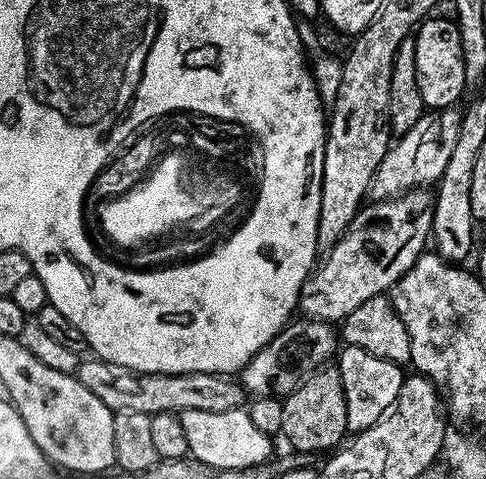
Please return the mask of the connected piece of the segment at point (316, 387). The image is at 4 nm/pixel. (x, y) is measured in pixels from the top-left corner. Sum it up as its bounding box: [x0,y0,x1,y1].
[281,365,348,453]

